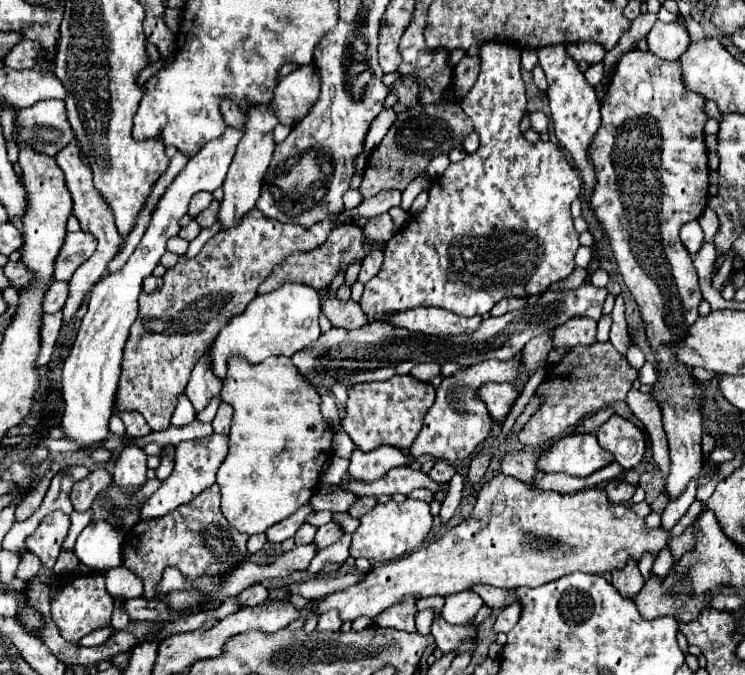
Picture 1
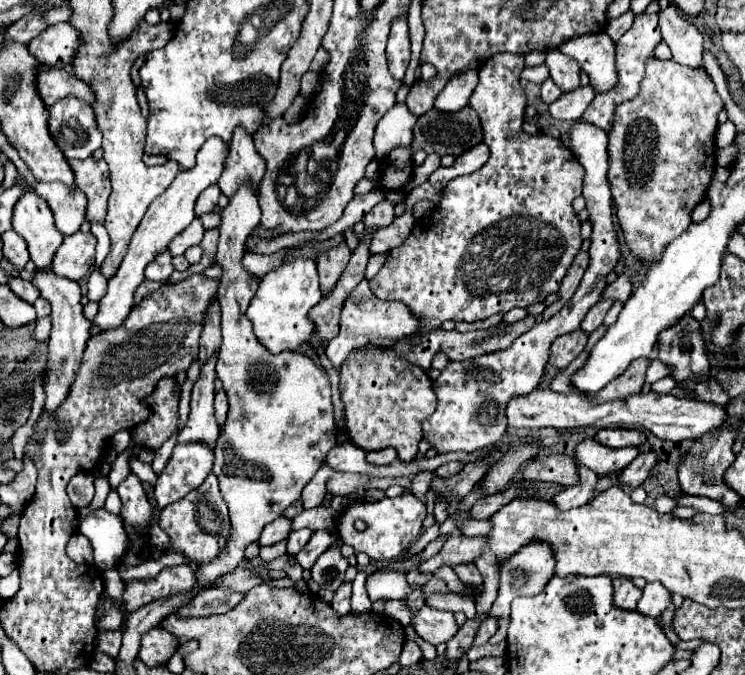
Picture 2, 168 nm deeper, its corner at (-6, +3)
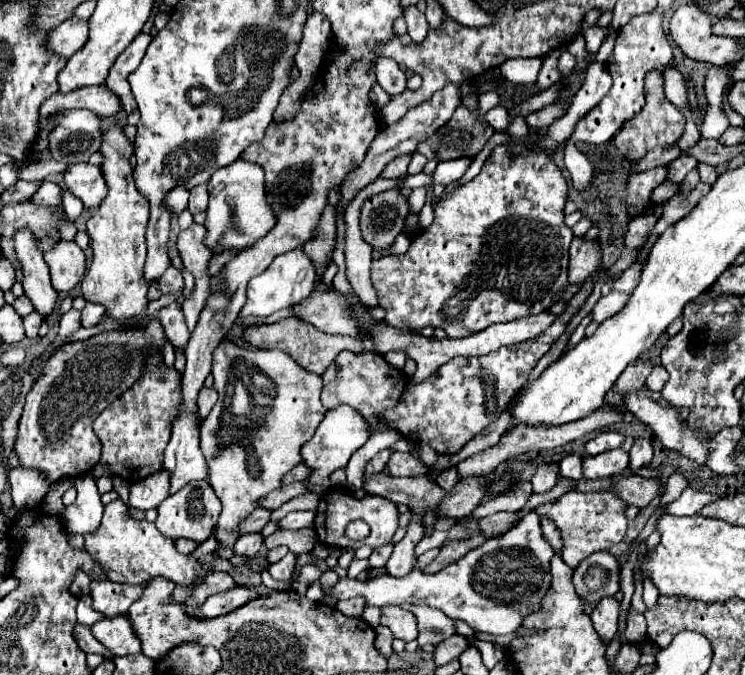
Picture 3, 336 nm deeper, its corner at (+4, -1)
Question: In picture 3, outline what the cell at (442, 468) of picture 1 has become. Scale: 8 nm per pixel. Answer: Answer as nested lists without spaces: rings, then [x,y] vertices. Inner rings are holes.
[[[450,467],[450,469],[444,469],[442,473],[438,473],[436,483],[438,483],[442,489],[450,491],[450,489],[458,483],[458,473],[456,473],[456,467]]]

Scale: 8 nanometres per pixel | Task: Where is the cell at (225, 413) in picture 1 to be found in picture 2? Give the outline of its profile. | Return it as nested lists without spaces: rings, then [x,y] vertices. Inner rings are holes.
[[[224,389],[216,391],[214,409],[216,409],[216,419],[218,419],[218,423],[222,425],[222,423],[226,421],[226,413],[228,413],[228,399],[226,399],[226,393],[224,393]]]

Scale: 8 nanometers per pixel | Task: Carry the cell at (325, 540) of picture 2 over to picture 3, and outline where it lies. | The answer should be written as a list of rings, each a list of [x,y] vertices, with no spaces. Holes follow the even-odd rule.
[[[288,553],[282,561],[270,565],[270,575],[274,579],[278,579],[278,581],[288,581],[292,571],[294,571],[294,567],[296,567],[296,561],[298,561],[298,557],[294,553]]]

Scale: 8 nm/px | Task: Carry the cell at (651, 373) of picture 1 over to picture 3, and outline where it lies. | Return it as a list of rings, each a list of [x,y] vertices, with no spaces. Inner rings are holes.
[[[656,365],[656,367],[652,369],[652,373],[648,375],[648,379],[646,379],[646,385],[648,385],[652,391],[662,391],[662,387],[664,387],[666,381],[668,381],[668,371],[666,371],[662,365]]]

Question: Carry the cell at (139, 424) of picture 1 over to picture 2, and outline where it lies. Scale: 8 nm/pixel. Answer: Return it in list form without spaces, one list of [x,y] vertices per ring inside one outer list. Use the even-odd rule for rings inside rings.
[[[130,449],[120,453],[118,459],[112,463],[112,469],[110,469],[110,475],[108,475],[108,483],[112,489],[116,489],[128,475],[130,475],[130,467],[128,467],[128,455],[130,455]]]

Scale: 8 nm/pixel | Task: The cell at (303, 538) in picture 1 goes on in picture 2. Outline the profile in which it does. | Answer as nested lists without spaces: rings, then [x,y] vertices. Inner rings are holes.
[[[300,529],[300,531],[292,531],[290,537],[288,537],[288,553],[290,555],[296,555],[310,539],[312,531],[310,529]]]

